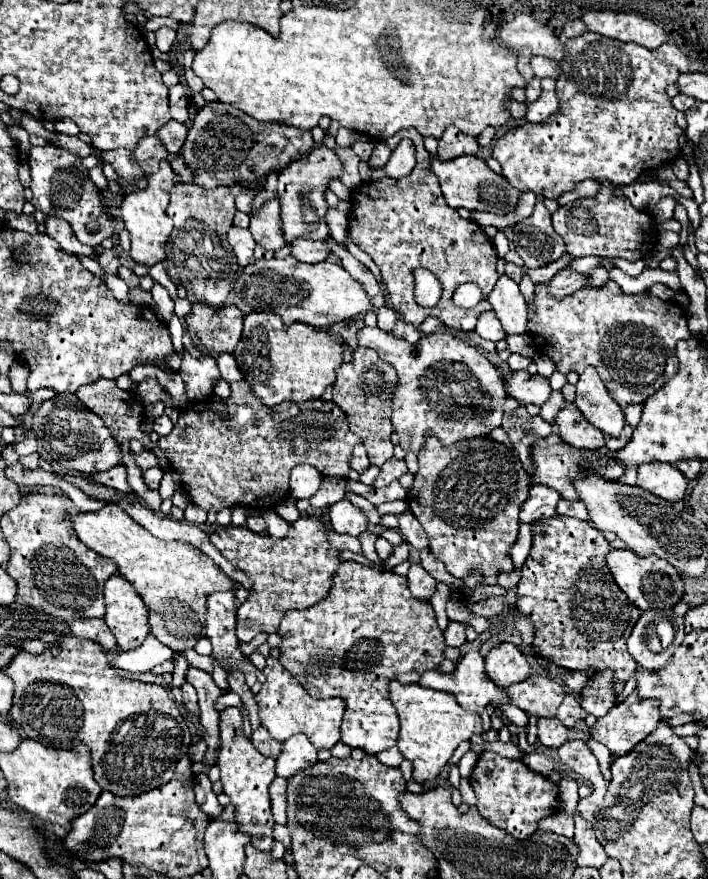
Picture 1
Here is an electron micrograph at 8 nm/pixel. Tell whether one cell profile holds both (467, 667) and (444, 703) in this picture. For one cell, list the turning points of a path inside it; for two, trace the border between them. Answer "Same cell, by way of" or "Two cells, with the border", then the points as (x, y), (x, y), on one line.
Two cells, with the border (418, 683), (424, 688), (433, 688), (445, 693), (452, 693), (462, 708), (477, 712), (481, 716), (482, 734), (473, 735), (470, 741)

